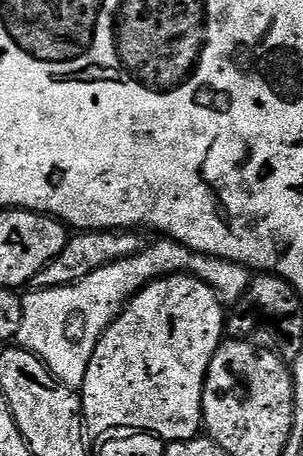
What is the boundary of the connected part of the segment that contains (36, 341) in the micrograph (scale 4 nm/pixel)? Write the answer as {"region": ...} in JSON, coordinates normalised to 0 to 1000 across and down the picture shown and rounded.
{"region":[[[528,524],[505,546],[479,542],[416,568],[323,586],[323,594],[284,603],[284,612],[241,625],[83,640],[73,726],[59,726],[53,737],[63,763],[89,765],[119,781],[221,853],[274,855],[284,805],[310,779],[317,754],[330,750],[330,737],[406,686],[413,669],[495,618],[571,599],[650,607],[667,621],[680,621],[680,629],[703,634],[719,656],[752,673],[799,656],[835,610],[809,581],[667,559],[584,529]]]}

